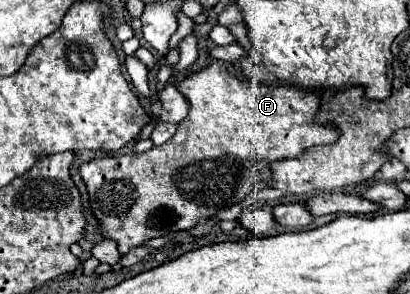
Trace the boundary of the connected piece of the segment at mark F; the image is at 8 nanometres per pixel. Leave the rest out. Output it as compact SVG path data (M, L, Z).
M212 61L210 67L188 75L178 85L178 91L186 97L190 111L170 141L146 153L104 156L80 165L80 175L88 187L90 209L98 219L100 235L104 239L114 239L122 255L134 245L142 245L170 231L192 229L200 219L214 217L220 209L242 203L252 191L264 189L260 181L268 179L270 173L266 173L266 165L270 161L300 157L308 147L330 145L338 137L336 129L314 123L314 115L320 107L318 95L294 85L240 81L224 69L222 61Z

